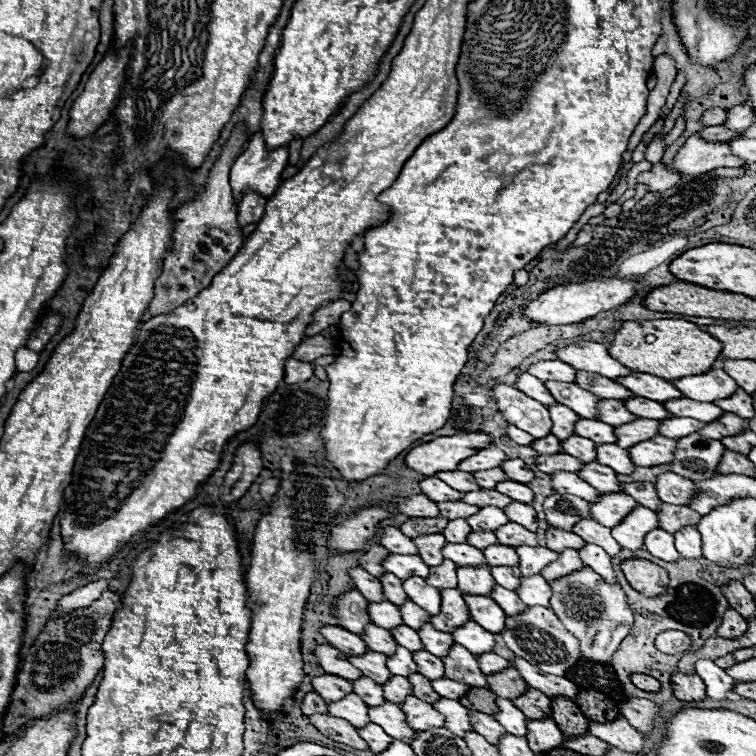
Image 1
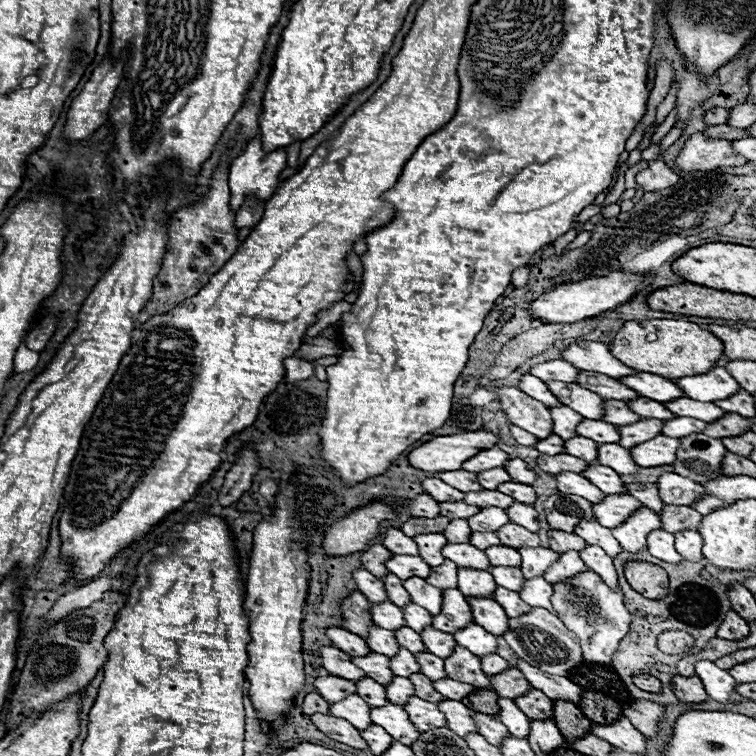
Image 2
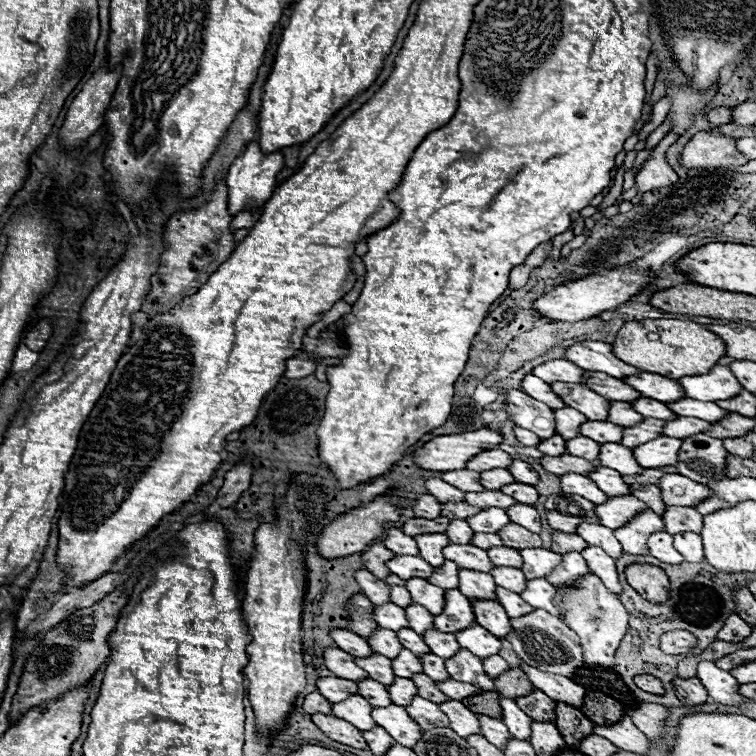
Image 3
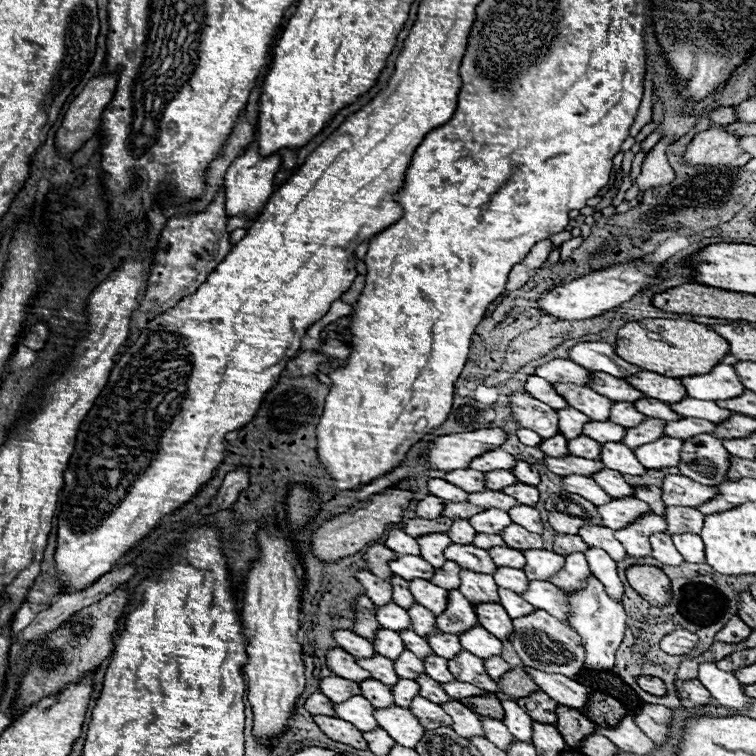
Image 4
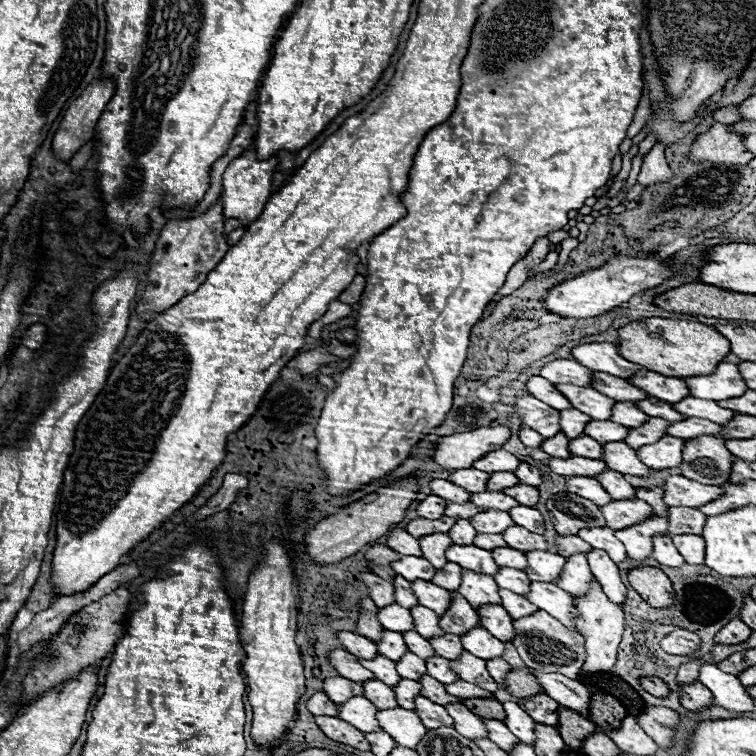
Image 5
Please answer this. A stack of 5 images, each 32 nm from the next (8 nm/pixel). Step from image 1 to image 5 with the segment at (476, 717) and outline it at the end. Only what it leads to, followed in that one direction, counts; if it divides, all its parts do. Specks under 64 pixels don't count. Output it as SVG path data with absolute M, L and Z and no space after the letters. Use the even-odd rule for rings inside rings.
M484 718L484 726L488 730L488 740L492 740L496 746L500 746L502 750L512 750L512 746L516 744L516 736L506 728L504 722L500 720L490 720L490 718Z

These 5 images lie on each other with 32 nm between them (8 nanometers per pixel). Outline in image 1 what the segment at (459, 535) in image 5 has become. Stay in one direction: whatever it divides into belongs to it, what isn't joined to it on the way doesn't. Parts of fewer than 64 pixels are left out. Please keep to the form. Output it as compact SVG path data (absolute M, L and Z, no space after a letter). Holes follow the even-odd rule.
M456 518L456 520L450 520L448 526L444 528L444 536L448 542L466 542L468 534L472 532L472 528L468 526L468 522L464 518Z

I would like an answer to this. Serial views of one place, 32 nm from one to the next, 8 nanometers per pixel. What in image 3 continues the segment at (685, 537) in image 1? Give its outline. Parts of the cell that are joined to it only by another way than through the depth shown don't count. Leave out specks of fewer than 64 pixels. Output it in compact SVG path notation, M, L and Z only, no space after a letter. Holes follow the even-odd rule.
M680 532L674 536L674 548L684 556L686 562L700 562L704 560L702 552L702 538L696 532Z

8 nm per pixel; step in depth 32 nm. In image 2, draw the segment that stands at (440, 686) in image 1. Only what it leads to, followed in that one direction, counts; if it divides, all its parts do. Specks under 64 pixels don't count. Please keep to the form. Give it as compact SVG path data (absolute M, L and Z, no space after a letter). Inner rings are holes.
M450 678L436 680L434 688L444 698L452 698L452 700L460 700L460 698L464 698L464 694L468 694L468 690L474 690L470 684L462 684L462 682L456 682L456 680L450 680Z

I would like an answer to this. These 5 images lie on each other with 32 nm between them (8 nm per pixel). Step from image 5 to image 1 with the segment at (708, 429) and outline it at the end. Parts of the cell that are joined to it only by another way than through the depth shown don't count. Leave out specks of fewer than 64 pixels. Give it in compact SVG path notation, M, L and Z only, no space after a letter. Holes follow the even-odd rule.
M672 416L666 418L664 422L660 422L658 426L658 434L666 436L666 438L682 438L684 434L692 434L698 432L700 426L704 426L704 422L696 422L694 418L684 418L684 416Z

